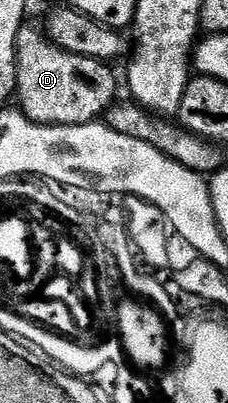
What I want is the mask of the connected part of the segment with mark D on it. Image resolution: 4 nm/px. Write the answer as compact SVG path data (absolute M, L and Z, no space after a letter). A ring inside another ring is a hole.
M23 24L18 33L18 84L16 87L16 102L20 107L23 114L32 122L39 122L41 126L87 126L89 122L97 122L109 111L110 107L115 105L118 94L118 82L114 79L114 74L109 70L105 61L97 58L85 58L79 54L73 54L68 52L64 48L60 48L54 42L50 41L49 37L45 33L42 34L36 27L30 26L30 24Z

